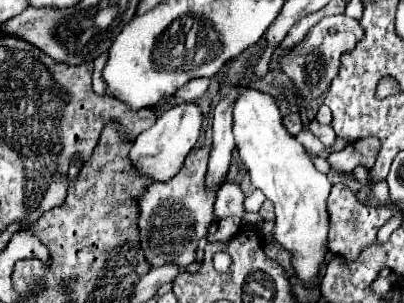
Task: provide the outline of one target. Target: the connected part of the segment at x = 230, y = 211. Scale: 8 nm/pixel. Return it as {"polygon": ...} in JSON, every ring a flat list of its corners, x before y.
{"polygon":[[226,181,218,195,216,195,216,203,214,203,214,213,218,219,226,219,226,217,244,217,244,191,240,189,238,183,234,181]]}

